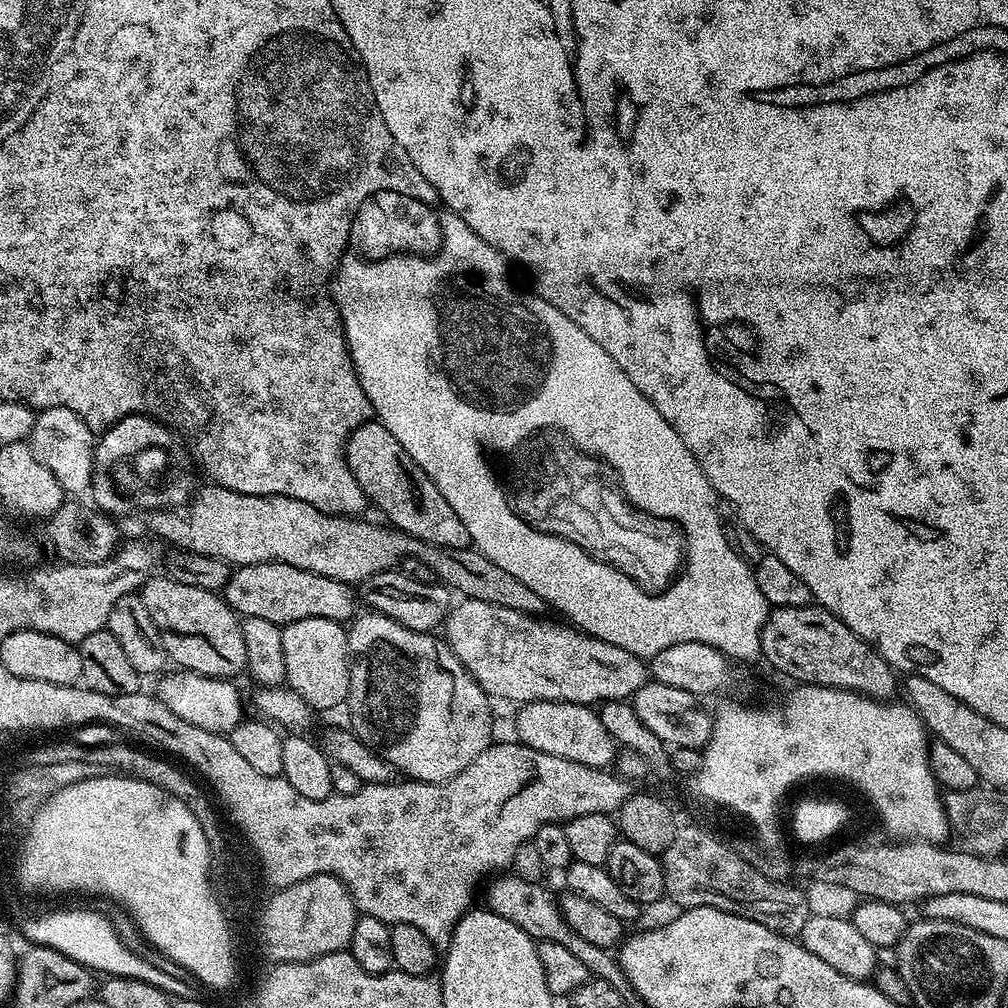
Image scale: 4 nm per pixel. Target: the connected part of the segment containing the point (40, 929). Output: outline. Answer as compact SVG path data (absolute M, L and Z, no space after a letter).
M72 908L70 910L54 910L44 914L28 914L21 919L20 926L28 926L28 924L36 924L36 936L34 936L34 926L32 926L32 937L27 940L29 943L37 947L58 950L95 973L102 972L104 976L128 977L134 981L146 982L175 999L194 1000L199 997L198 986L189 986L181 980L175 979L158 968L157 963L152 960L150 962L130 950L122 942L111 922L94 910Z

